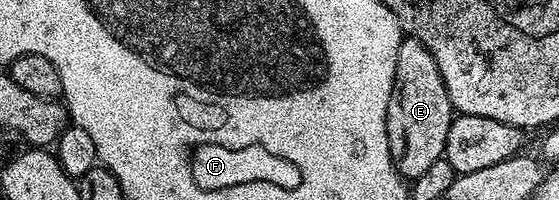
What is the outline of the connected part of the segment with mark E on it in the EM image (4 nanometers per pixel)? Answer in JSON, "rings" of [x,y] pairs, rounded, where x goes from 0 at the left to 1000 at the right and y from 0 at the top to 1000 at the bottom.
{"rings":[[[723,185],[708,280],[708,400],[696,470],[692,560],[696,755],[719,885],[748,890],[778,800],[794,785],[812,585],[814,555],[776,280],[748,190]]]}

